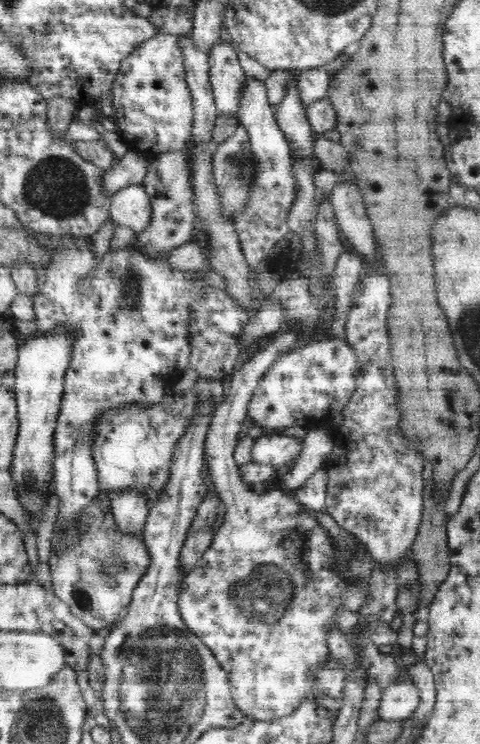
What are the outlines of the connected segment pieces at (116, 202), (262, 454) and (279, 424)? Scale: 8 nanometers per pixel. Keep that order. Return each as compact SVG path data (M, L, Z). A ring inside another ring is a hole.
M130 185L120 189L111 196L111 220L116 225L128 226L134 233L147 229L152 218L152 206L150 195L145 191L143 185Z
M281 434L262 436L254 442L251 462L269 464L282 471L300 456L302 448L304 448L304 440L292 436Z
M329 336L325 340L311 340L298 349L289 349L272 363L270 370L264 373L262 378L259 378L254 396L247 405L249 420L262 429L283 430L294 426L306 430L318 429L324 424L331 423L333 417L343 413L350 397L360 386L361 370L361 362L345 338L341 340Z

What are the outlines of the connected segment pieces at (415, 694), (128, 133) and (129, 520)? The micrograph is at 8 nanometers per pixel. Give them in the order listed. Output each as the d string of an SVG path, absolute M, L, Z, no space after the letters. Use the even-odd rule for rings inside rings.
M412 680L398 681L390 685L382 691L382 700L376 714L385 721L410 718L420 704L420 688Z
M156 34L138 48L134 48L121 63L118 75L112 85L114 118L117 132L128 149L139 153L153 154L180 150L187 144L193 123L193 98L186 83L184 55L178 45L178 37L173 34Z
M143 490L108 492L112 519L118 531L124 534L142 535L149 514L148 496Z

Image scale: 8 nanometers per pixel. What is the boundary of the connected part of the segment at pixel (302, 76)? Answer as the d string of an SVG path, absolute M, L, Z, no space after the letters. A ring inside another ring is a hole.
M326 65L322 67L300 71L297 89L298 96L305 112L308 112L308 106L320 98L324 98L328 101L328 88L330 88L330 82L332 76L326 70Z

